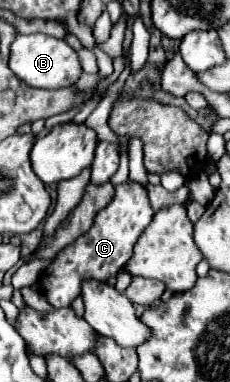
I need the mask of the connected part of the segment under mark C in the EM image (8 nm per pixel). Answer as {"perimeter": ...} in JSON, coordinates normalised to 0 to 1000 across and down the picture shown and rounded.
{"perimeter":[[[557,471],[496,487],[496,518],[409,565],[400,597],[304,644],[287,644],[191,707],[165,749],[209,796],[235,806],[287,806],[348,770],[348,738],[365,728],[417,728],[452,738],[461,728],[496,723],[530,702],[530,691],[565,681],[583,639],[652,586],[661,565],[670,555],[643,529],[643,503],[617,482]]]}

